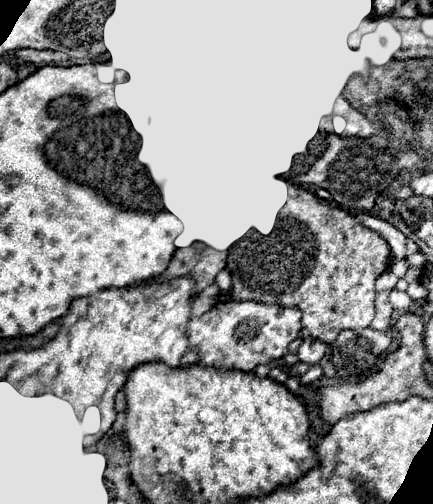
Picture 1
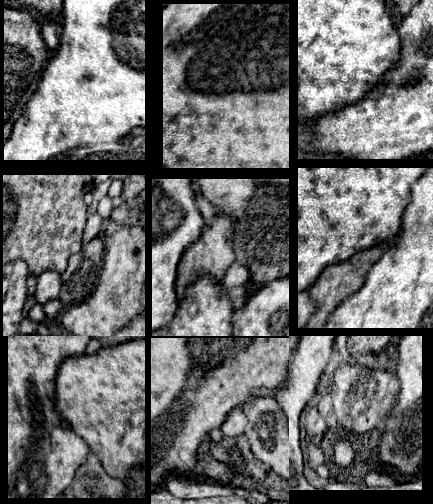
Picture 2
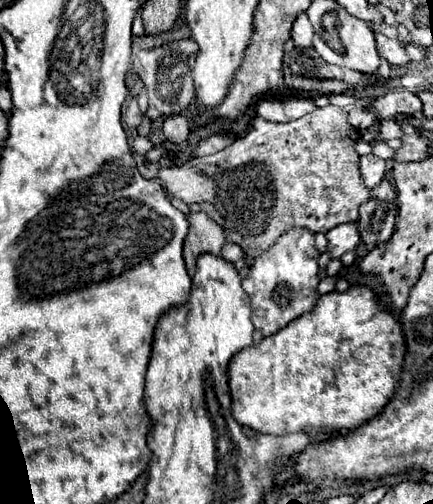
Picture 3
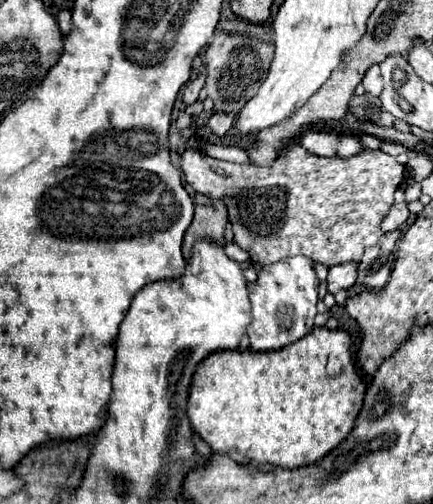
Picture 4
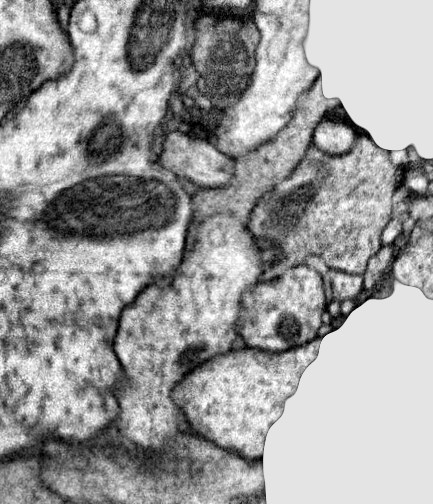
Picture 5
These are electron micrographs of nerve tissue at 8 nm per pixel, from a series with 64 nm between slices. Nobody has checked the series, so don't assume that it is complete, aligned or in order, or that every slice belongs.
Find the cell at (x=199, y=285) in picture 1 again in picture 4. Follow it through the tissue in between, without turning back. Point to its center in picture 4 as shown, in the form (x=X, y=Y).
(x=209, y=222)

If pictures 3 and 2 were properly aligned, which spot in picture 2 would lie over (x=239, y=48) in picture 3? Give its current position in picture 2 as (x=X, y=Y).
(x=164, y=417)

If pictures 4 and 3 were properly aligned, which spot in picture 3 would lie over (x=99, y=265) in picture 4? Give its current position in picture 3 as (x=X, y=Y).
(x=104, y=303)

